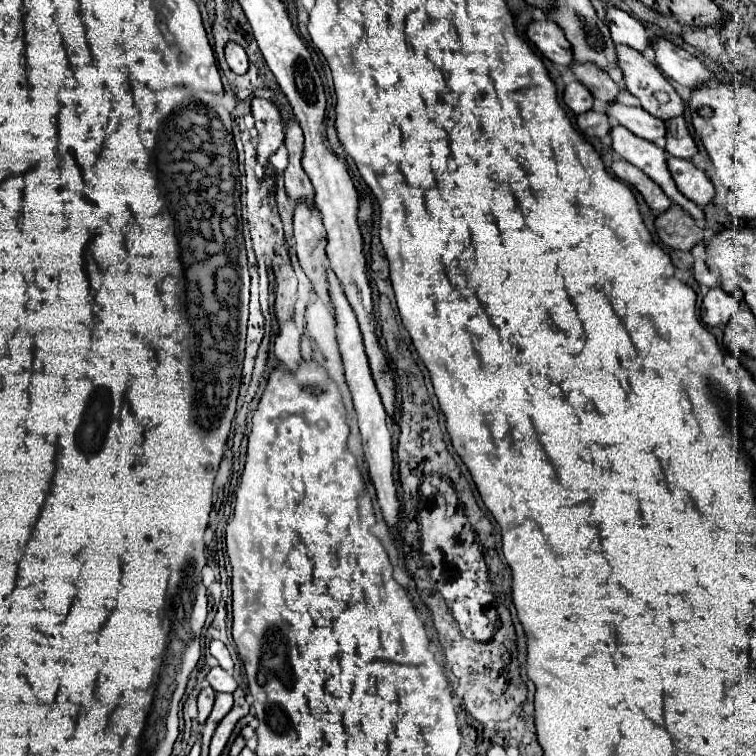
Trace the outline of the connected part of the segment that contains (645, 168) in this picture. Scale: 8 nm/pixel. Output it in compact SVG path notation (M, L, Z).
M613 125L611 127L611 147L629 163L633 163L635 167L639 167L645 175L649 175L663 191L665 195L681 205L689 215L693 215L695 219L703 219L703 209L697 207L693 201L689 201L683 193L679 193L679 189L675 187L671 173L667 169L667 161L665 161L665 151L659 149L655 143L649 143L645 139L639 139L637 135L633 135L629 129L621 127L621 125Z

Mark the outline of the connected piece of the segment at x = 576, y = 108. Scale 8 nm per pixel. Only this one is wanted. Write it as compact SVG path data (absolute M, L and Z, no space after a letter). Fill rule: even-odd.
M573 81L573 83L569 83L569 85L565 87L565 91L563 91L563 103L565 103L575 115L579 115L579 113L585 113L585 111L589 111L589 109L593 107L593 95L585 89L585 85Z

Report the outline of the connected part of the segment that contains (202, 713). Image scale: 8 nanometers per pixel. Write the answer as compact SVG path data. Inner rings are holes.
M205 687L199 697L197 697L197 707L199 707L199 723L203 725L205 719L209 717L211 709L213 709L213 703L215 703L215 691L211 687Z

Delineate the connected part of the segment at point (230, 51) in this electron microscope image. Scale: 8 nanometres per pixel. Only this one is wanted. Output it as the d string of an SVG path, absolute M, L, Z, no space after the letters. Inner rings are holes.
M229 41L229 43L225 45L225 59L227 59L227 65L231 67L231 71L237 73L237 75L245 73L247 67L249 67L245 49L243 49L239 43L235 43L235 41Z

